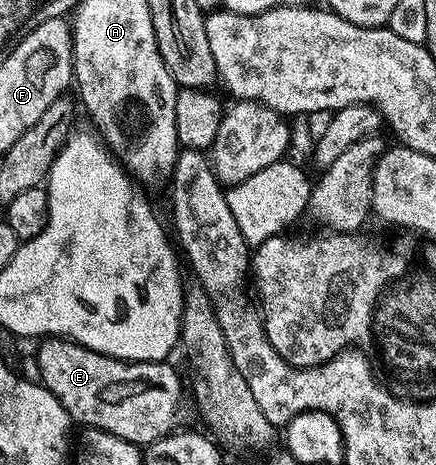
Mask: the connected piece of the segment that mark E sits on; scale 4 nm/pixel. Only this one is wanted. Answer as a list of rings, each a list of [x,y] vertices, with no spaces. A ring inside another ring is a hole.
[[[48,336],[38,342],[37,358],[40,365],[42,385],[65,407],[72,422],[88,429],[101,429],[134,445],[146,447],[170,434],[176,428],[179,404],[183,401],[185,385],[179,382],[179,373],[167,361],[118,361],[116,357],[106,357],[83,345],[62,337]]]

